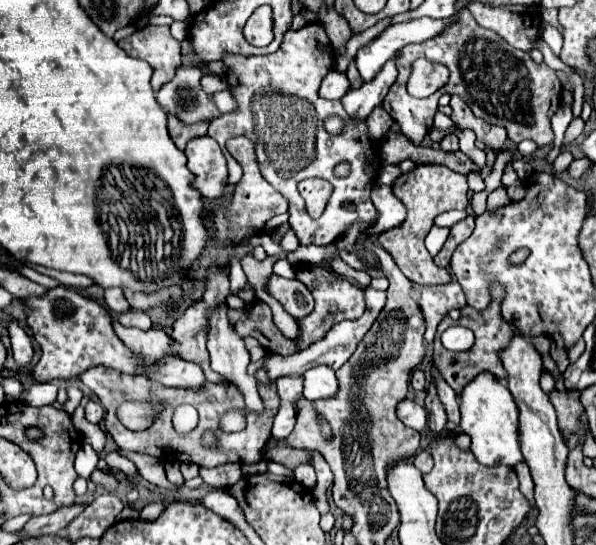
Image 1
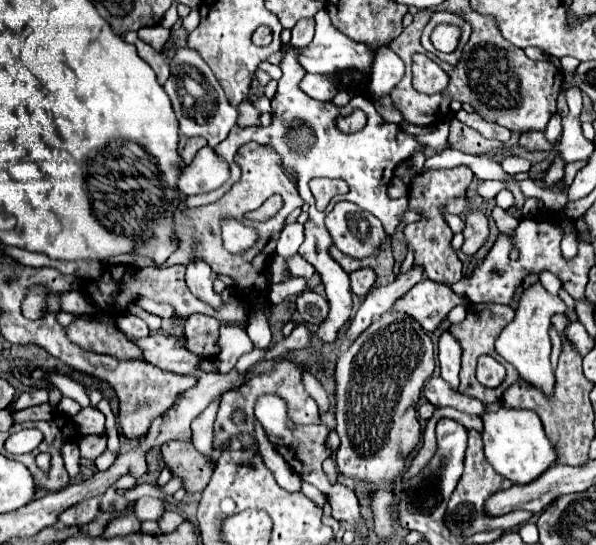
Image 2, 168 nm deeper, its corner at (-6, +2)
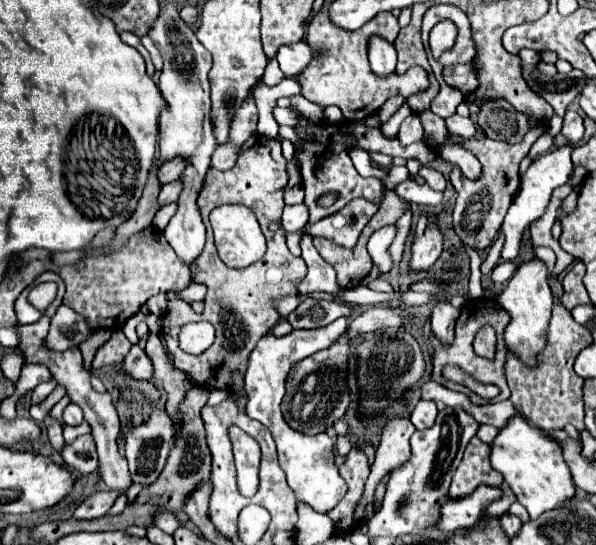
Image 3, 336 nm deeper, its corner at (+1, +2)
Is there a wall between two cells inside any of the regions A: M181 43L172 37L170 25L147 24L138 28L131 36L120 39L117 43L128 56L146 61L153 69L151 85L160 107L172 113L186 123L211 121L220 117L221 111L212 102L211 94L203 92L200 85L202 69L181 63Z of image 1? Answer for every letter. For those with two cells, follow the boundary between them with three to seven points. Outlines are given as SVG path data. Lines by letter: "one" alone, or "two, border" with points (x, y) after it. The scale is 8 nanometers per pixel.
A: two, border (182, 64), (177, 68), (171, 79), (157, 90), (157, 93)

